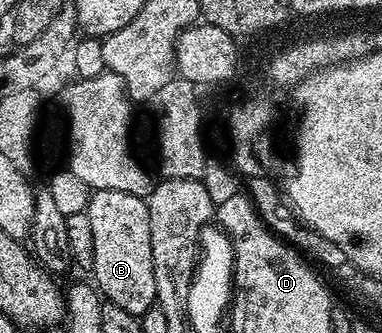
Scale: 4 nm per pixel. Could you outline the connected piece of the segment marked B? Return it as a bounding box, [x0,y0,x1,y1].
[86,190,156,316]

